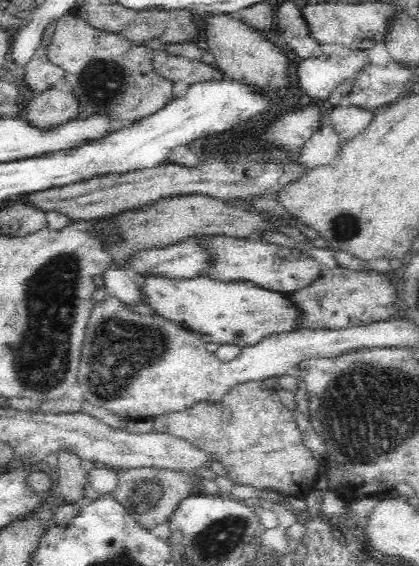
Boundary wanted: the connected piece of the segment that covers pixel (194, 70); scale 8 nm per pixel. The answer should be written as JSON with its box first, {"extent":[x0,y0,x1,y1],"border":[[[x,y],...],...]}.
{"extent":[153,50,224,86],"border":[[[153,50],[153,68],[174,84],[184,81],[189,86],[209,81],[222,81],[224,75],[219,69],[205,65],[203,61],[170,55],[166,50]]]}

